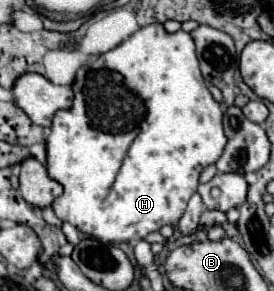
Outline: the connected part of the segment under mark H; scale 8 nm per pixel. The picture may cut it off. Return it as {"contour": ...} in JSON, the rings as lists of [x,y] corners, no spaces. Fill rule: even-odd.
{"contour":[[[161,23],[141,27],[121,45],[93,57],[77,71],[77,77],[73,81],[73,105],[69,109],[57,111],[54,115],[51,132],[46,139],[46,168],[49,177],[63,185],[63,193],[51,205],[55,215],[61,221],[69,221],[79,231],[93,235],[103,243],[137,241],[153,231],[159,231],[163,225],[175,227],[183,217],[189,197],[197,191],[199,175],[207,165],[215,163],[225,149],[227,137],[223,133],[221,119],[223,109],[211,97],[209,89],[203,83],[193,37],[183,29],[169,33]],[[113,89],[117,89],[117,93],[129,93],[129,97],[137,97],[137,101],[145,105],[141,133],[139,127],[125,129],[125,125],[101,131],[92,127],[87,113],[97,113],[101,117],[105,101],[97,101],[97,97],[113,97]]]}

